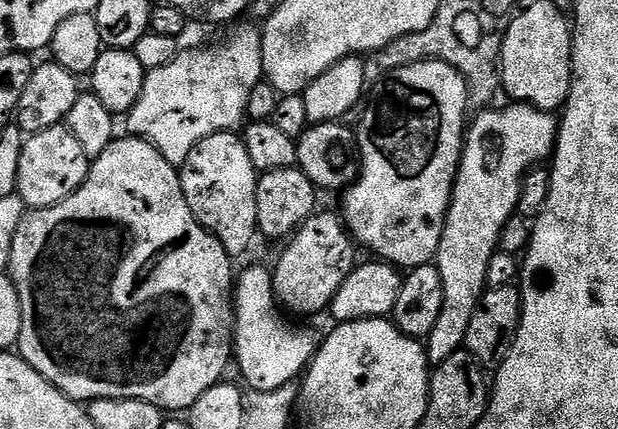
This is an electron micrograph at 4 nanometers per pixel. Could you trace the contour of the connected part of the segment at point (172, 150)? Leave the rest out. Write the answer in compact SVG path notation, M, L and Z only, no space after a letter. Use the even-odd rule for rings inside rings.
M236 26L232 27L234 30L218 46L205 46L202 50L182 49L175 60L171 60L171 64L148 71L143 92L137 104L129 110L128 133L151 143L172 166L180 168L195 144L207 136L236 131L236 126L240 127L246 121L245 109L247 99L251 97L251 88L263 81L263 44L258 27Z

